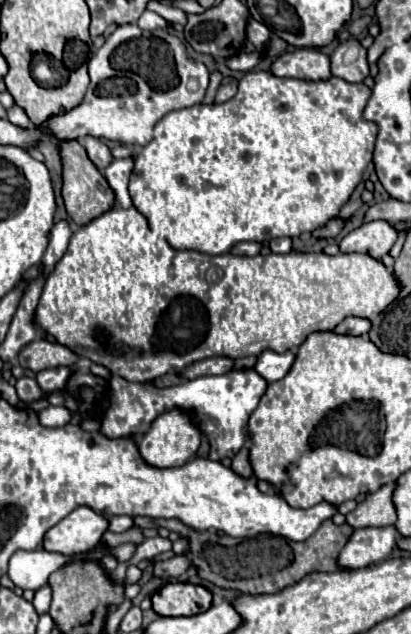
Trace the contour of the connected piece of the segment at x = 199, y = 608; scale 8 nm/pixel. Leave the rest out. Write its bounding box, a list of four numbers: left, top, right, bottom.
[152,583,210,617]

